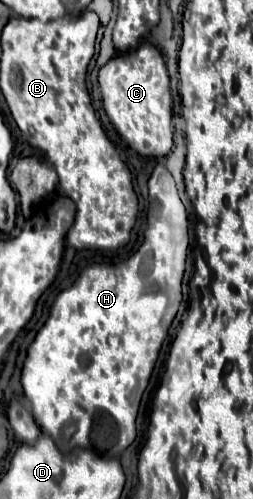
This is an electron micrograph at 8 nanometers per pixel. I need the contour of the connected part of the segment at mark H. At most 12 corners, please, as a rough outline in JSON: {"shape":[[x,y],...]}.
{"shape":[[165,164],[145,242],[57,296],[21,376],[61,452],[119,458],[181,304]]}

